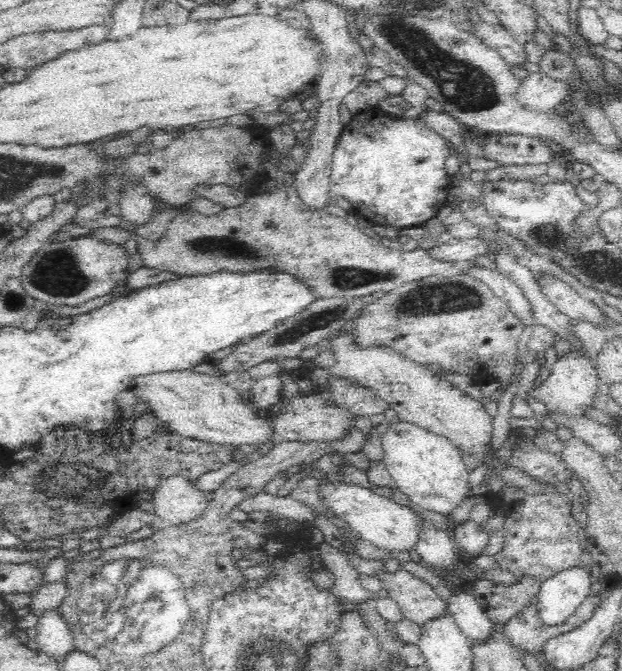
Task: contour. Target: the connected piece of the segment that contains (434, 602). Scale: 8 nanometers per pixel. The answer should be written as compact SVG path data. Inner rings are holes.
M385 571L378 578L382 581L382 588L388 590L388 596L397 602L404 618L420 627L450 613L448 602L436 594L429 583L408 571Z

